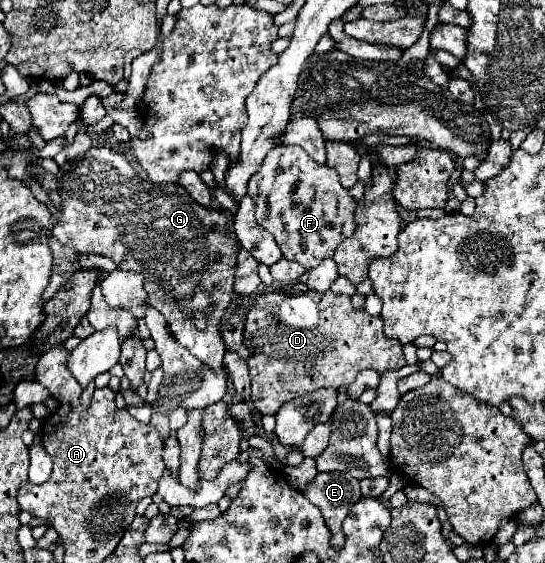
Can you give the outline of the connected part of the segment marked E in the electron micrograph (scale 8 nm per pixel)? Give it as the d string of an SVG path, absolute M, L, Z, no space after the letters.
M319 472L317 478L305 486L303 494L323 512L333 536L341 534L347 512L361 498L359 480L349 472Z

